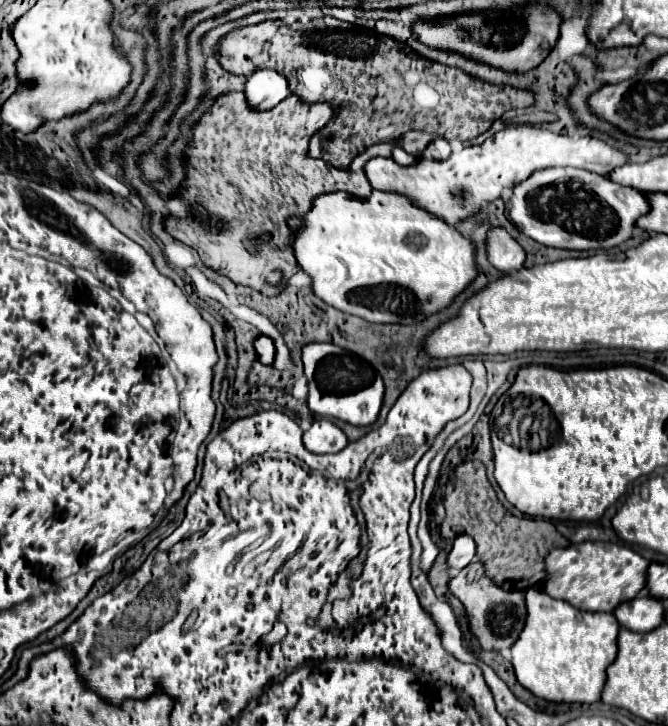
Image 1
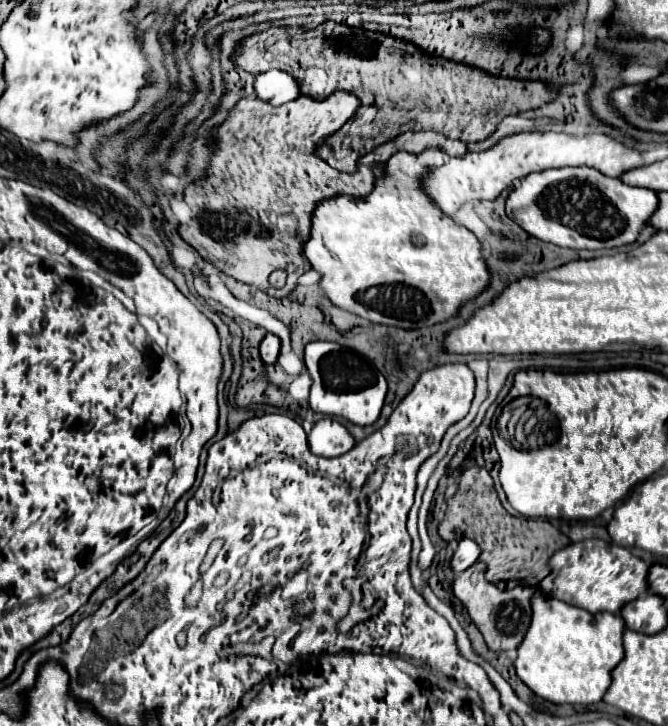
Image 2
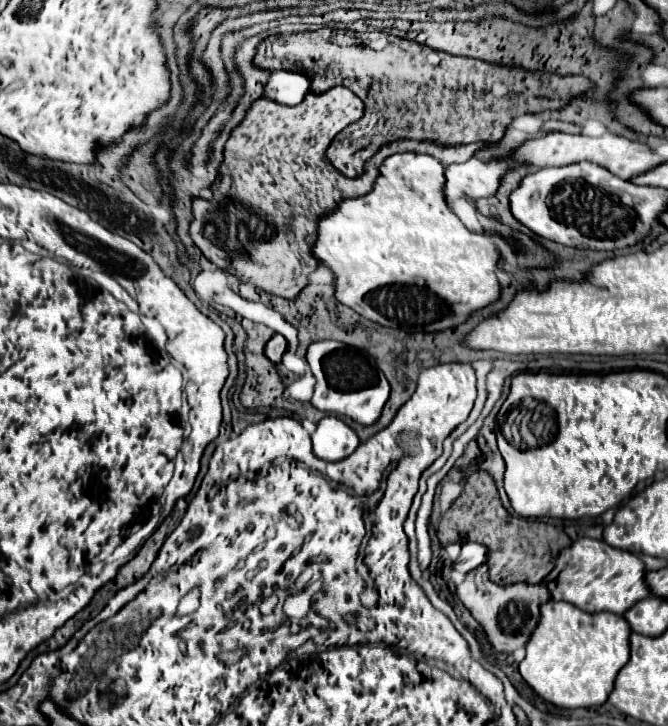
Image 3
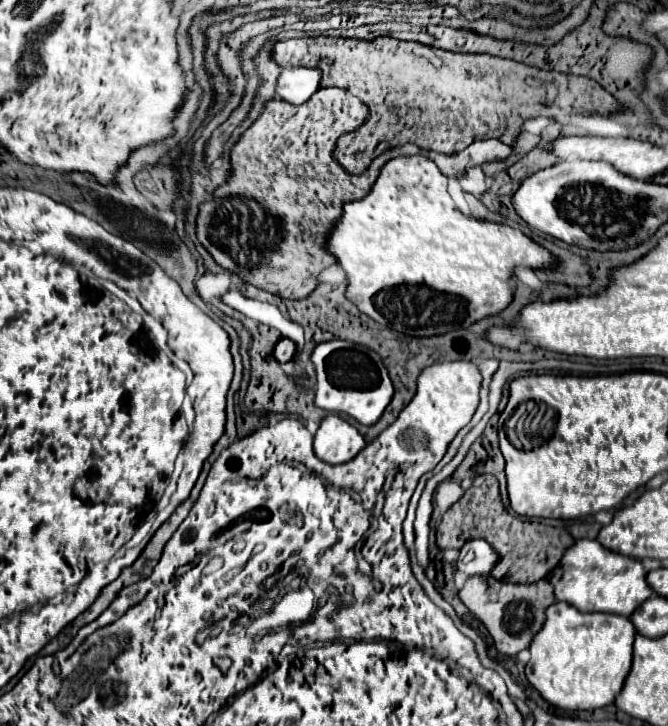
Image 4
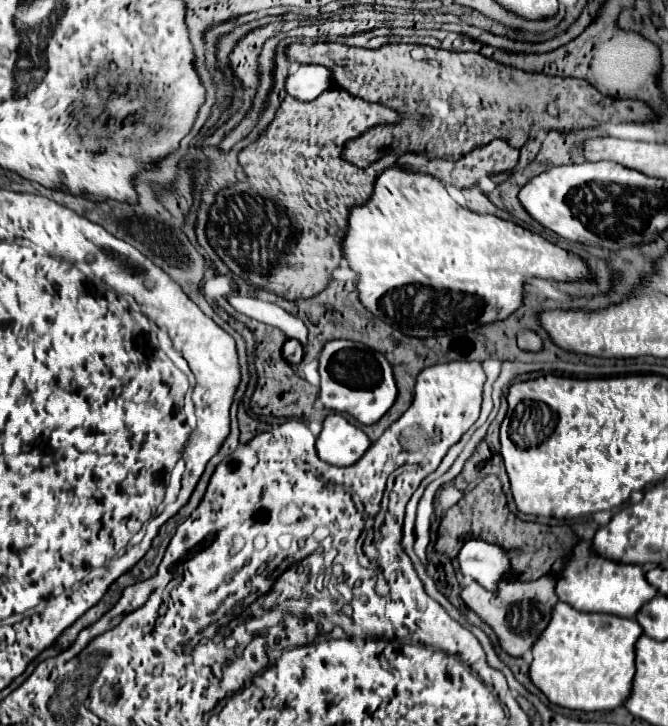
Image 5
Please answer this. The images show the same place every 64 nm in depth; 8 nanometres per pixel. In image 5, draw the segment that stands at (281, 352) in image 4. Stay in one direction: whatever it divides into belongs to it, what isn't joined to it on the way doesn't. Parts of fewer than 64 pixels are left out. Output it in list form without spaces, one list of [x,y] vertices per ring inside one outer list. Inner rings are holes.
[[[288,340],[284,344],[284,358],[290,362],[290,364],[298,364],[302,358],[304,358],[304,346],[298,342],[298,340]]]

